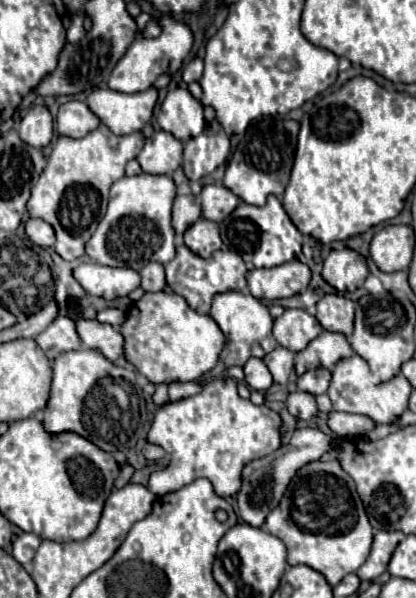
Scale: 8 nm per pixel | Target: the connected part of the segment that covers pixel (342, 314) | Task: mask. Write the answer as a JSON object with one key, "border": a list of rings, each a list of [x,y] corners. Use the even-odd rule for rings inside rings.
{"border":[[[325,294],[317,302],[315,318],[325,330],[341,332],[349,338],[353,334],[353,312],[355,312],[355,302],[339,294]]]}

